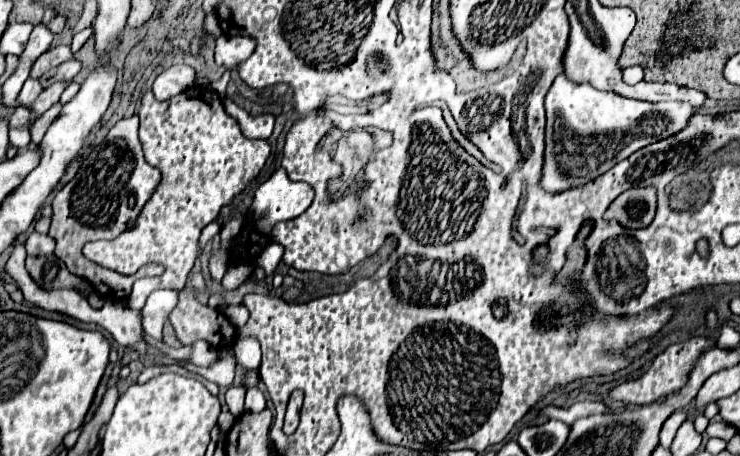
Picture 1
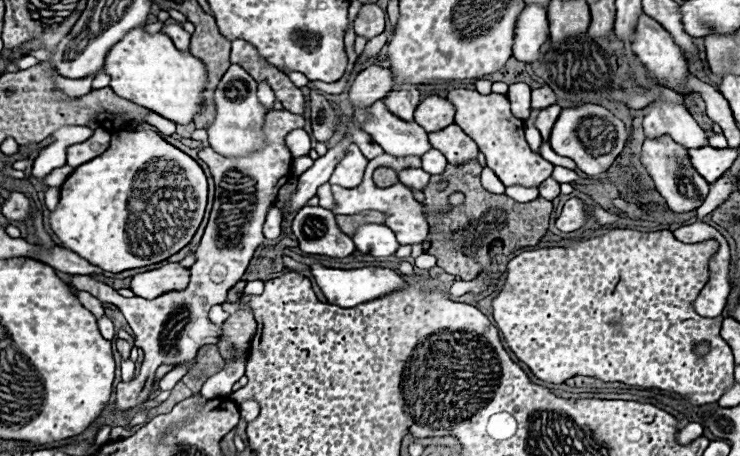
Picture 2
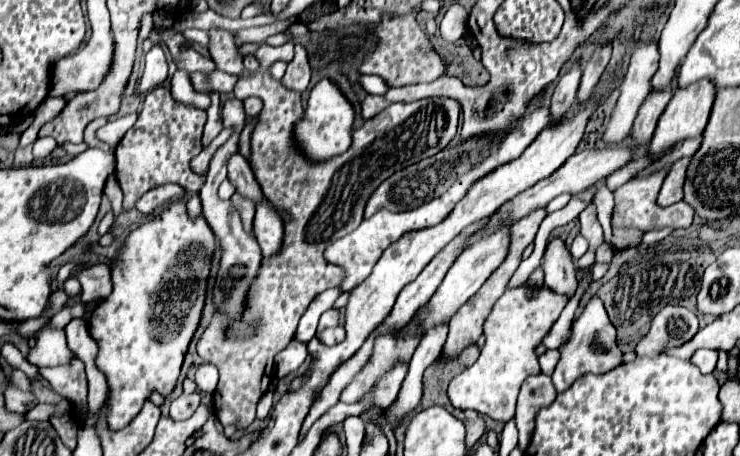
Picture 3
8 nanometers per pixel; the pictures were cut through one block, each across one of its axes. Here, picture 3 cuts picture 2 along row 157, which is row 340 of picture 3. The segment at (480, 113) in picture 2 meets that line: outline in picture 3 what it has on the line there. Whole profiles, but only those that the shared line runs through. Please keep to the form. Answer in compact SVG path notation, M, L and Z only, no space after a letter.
M522 284L518 288L508 288L498 298L498 302L494 304L492 312L484 322L486 342L476 364L458 374L448 386L448 398L452 406L460 410L470 408L480 414L488 414L490 418L500 422L512 418L522 382L530 374L540 372L534 348L542 342L550 326L556 322L566 302L568 302L566 294L558 294L546 288L546 284L538 288L530 288L528 284Z

